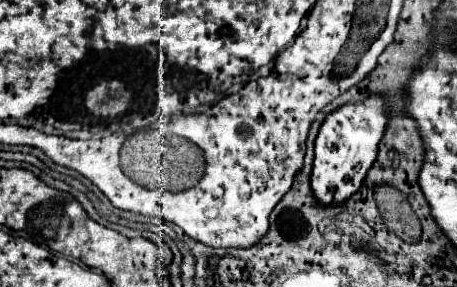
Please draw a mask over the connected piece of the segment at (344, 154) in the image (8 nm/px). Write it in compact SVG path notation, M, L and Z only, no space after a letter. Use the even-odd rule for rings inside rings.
M379 96L365 102L345 104L325 118L315 140L315 160L311 174L311 190L321 206L347 202L361 186L377 158L377 142L387 124L387 104Z

